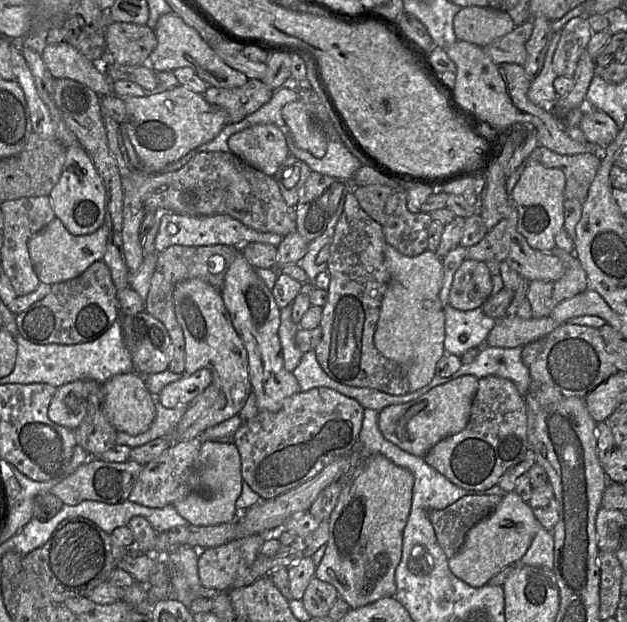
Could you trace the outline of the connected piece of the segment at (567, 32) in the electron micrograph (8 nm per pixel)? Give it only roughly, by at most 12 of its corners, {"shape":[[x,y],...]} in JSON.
{"shape":[[585,16],[564,25],[553,55],[558,76],[574,75],[592,34]]}

